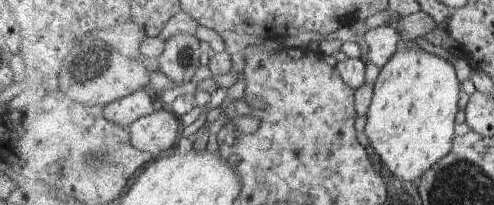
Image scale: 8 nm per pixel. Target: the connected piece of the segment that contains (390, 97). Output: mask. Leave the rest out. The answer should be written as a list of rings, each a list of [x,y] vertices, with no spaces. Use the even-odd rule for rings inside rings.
[[[400,45],[395,56],[382,68],[373,88],[373,102],[364,131],[375,152],[390,172],[402,182],[418,184],[427,171],[452,152],[456,138],[456,114],[462,92],[456,68],[445,58],[430,54],[428,50],[410,50]]]

